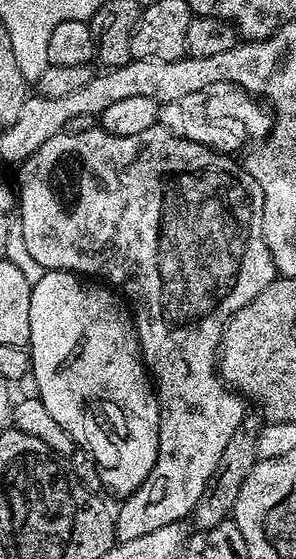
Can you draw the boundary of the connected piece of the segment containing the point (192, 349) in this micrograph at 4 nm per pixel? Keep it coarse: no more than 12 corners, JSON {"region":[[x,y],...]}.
{"region":[[158,125],[49,137],[37,265],[129,304],[157,461],[119,543],[184,522],[245,400],[227,323],[277,278],[261,185]]}

